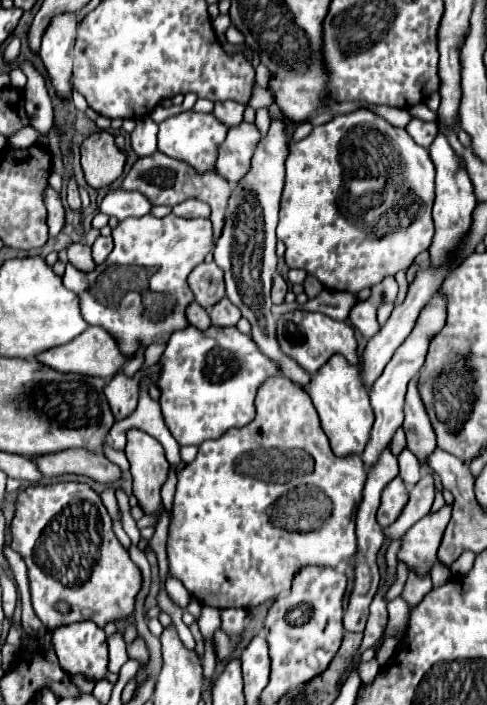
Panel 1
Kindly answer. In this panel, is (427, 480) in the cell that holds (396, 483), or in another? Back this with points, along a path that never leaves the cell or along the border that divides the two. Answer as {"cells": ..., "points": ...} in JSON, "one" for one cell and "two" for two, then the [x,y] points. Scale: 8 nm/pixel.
{"cells":"two","points":[[384,529],[393,524],[399,517],[399,514],[401,514],[401,510],[408,502],[409,488]]}

